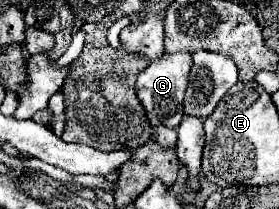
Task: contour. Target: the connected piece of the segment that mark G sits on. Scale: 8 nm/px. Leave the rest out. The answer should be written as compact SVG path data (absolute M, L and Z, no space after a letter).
M165 53L163 57L151 61L151 65L139 73L137 77L137 97L147 109L147 117L151 125L165 123L167 127L177 127L183 119L183 93L189 83L189 69L193 59L189 53Z

